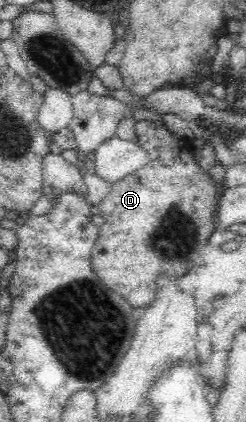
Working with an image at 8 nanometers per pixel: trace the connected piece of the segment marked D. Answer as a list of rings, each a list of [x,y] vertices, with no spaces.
[[[137,120],[134,126],[135,142],[148,152],[149,163],[112,183],[111,190],[102,200],[101,215],[106,223],[99,228],[91,267],[103,283],[121,294],[132,307],[146,307],[155,300],[158,274],[175,274],[179,278],[198,261],[207,238],[217,228],[215,216],[219,194],[195,160],[191,138],[173,135],[159,120]]]

